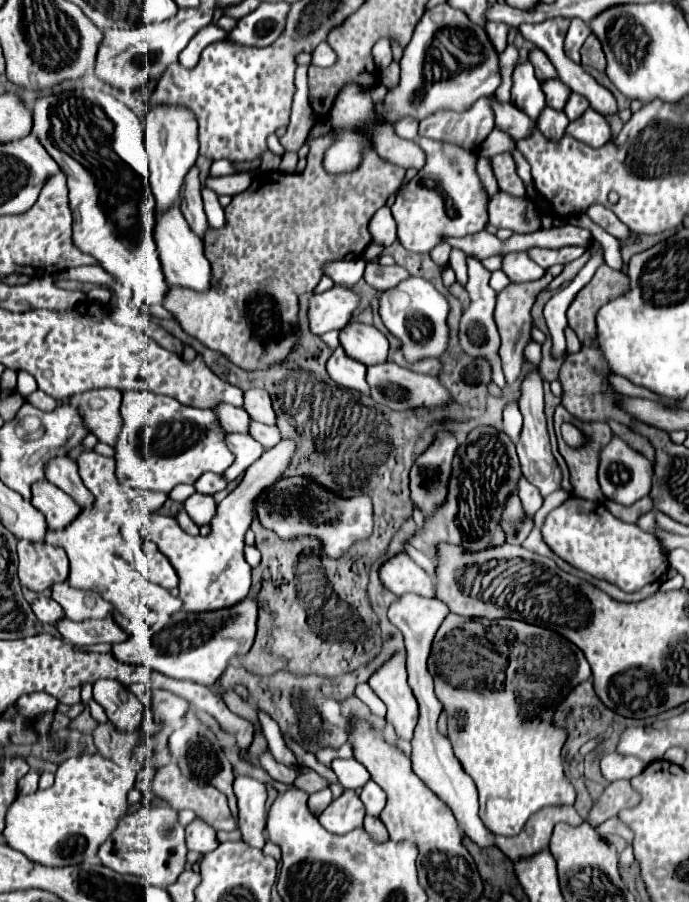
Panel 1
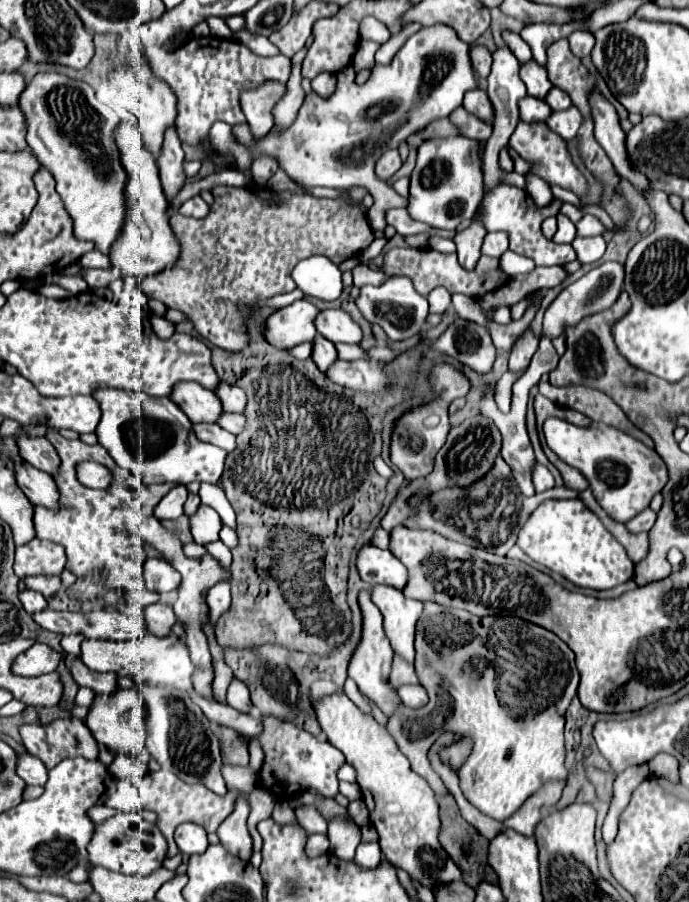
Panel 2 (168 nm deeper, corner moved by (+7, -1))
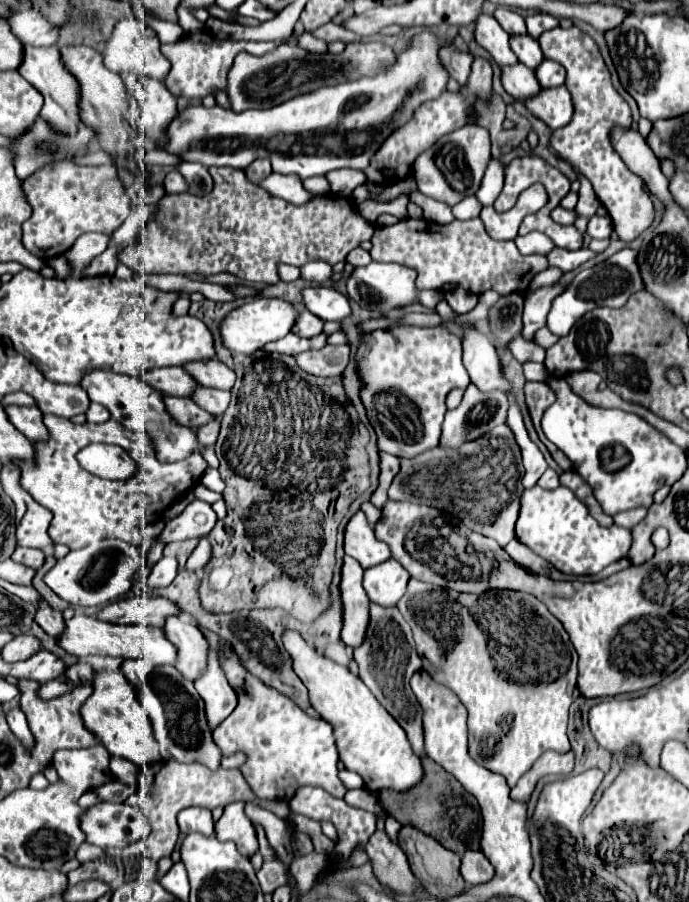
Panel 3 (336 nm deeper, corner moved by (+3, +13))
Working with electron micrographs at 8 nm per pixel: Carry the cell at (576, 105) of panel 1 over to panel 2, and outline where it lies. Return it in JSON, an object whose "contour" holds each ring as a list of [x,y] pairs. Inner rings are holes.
{"contour":[[[551,87],[551,91],[545,95],[545,103],[553,111],[561,111],[561,109],[567,109],[567,105],[571,105],[571,99],[569,99],[569,95],[563,89]]]}

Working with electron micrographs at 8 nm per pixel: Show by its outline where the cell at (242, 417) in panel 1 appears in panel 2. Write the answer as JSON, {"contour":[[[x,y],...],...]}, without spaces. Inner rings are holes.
{"contour":[[[175,383],[169,399],[191,419],[191,423],[215,423],[223,407],[213,391],[199,387],[199,383]]]}

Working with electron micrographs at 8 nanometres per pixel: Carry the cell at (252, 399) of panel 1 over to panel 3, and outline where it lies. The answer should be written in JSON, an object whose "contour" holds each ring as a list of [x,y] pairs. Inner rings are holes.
{"contour":[[[209,359],[209,361],[193,361],[183,365],[195,381],[199,381],[203,387],[215,387],[215,389],[231,389],[235,385],[235,371],[231,371],[225,363],[219,359]]]}

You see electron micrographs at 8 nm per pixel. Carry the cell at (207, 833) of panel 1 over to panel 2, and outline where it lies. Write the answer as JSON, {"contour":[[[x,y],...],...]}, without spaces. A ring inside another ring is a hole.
{"contour":[[[181,823],[175,829],[175,843],[181,853],[193,855],[193,853],[203,853],[207,849],[207,833],[203,827],[197,823]]]}

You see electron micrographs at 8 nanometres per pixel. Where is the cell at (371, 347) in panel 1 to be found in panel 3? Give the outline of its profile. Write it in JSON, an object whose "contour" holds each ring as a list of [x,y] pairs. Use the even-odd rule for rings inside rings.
{"contour":[[[309,287],[303,291],[303,303],[307,309],[323,321],[343,321],[351,315],[351,305],[345,295],[333,287]]]}

